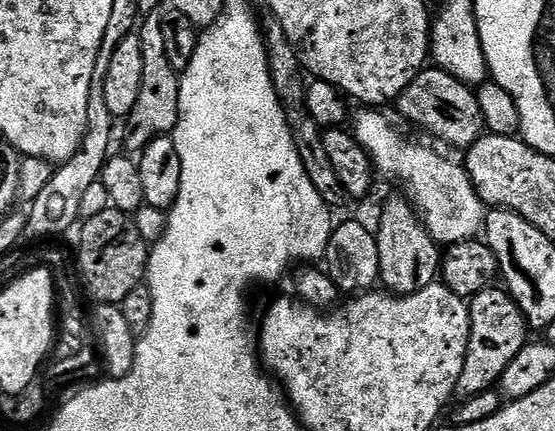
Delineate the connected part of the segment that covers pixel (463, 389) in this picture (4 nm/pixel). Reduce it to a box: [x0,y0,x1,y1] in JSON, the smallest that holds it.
[456,287,528,399]

